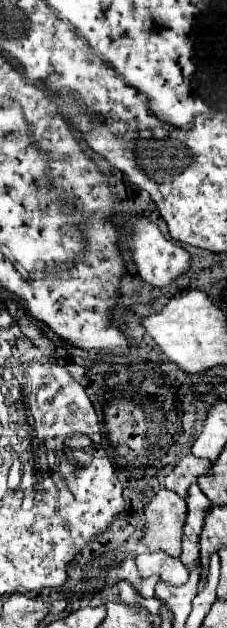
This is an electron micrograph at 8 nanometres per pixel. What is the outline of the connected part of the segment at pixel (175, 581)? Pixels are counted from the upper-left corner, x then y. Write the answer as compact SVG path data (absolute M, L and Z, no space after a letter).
M164 550L142 552L136 556L136 564L140 574L160 574L160 578L172 586L180 586L188 580L188 570L184 570L186 566L180 562L180 558L174 558Z

